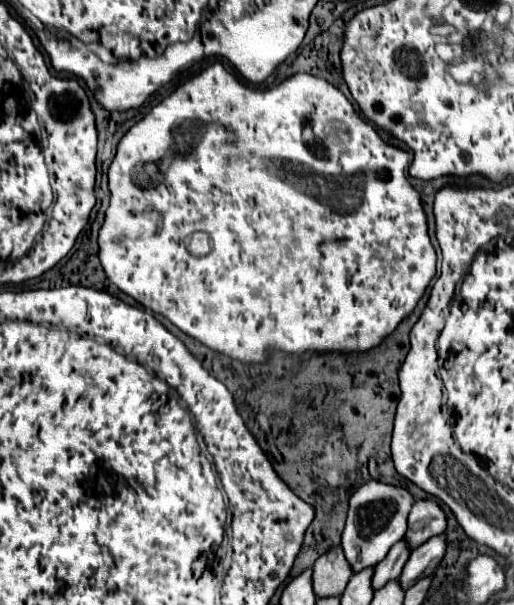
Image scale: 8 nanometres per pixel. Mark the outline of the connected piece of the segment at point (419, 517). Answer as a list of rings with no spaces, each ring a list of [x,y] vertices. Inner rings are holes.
[[[421,499],[413,505],[409,513],[409,529],[405,539],[411,547],[419,547],[427,539],[443,533],[447,529],[447,515],[443,507],[433,499]]]

